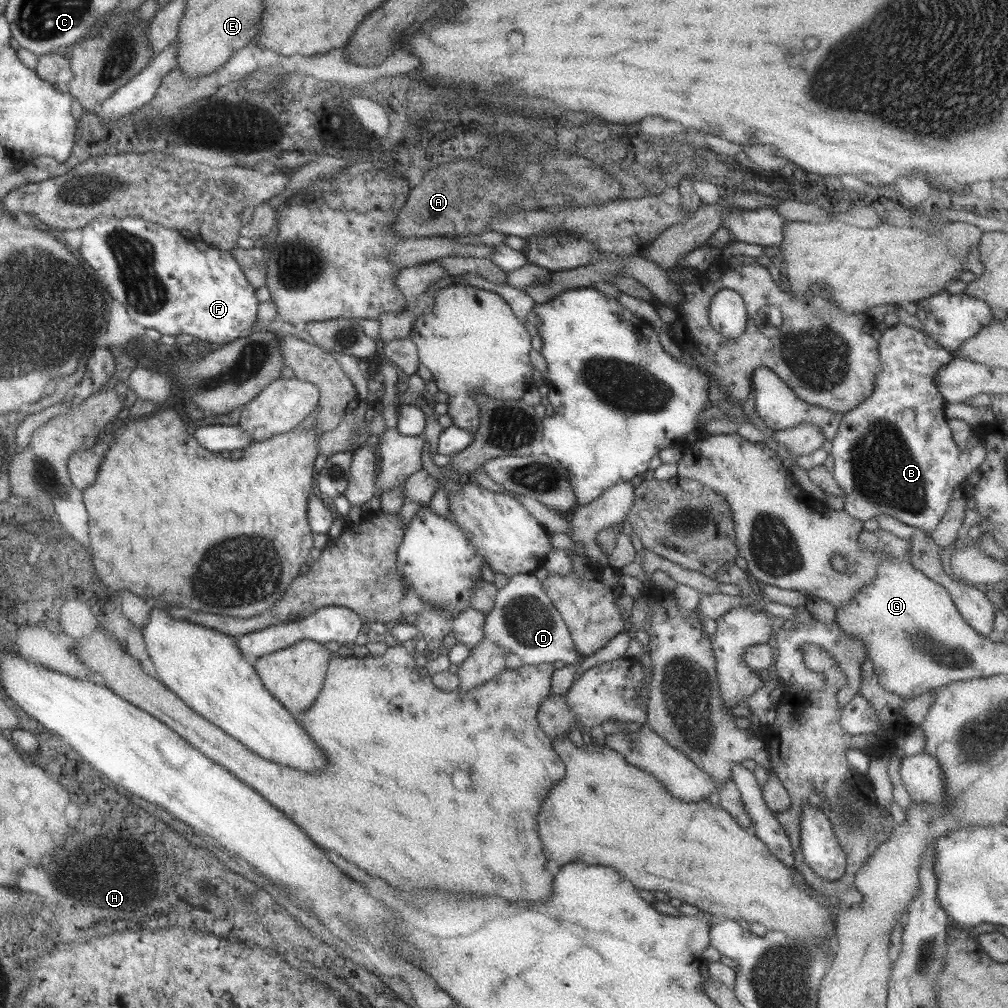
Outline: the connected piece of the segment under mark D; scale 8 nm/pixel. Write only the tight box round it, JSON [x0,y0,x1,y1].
[483,573,581,665]

